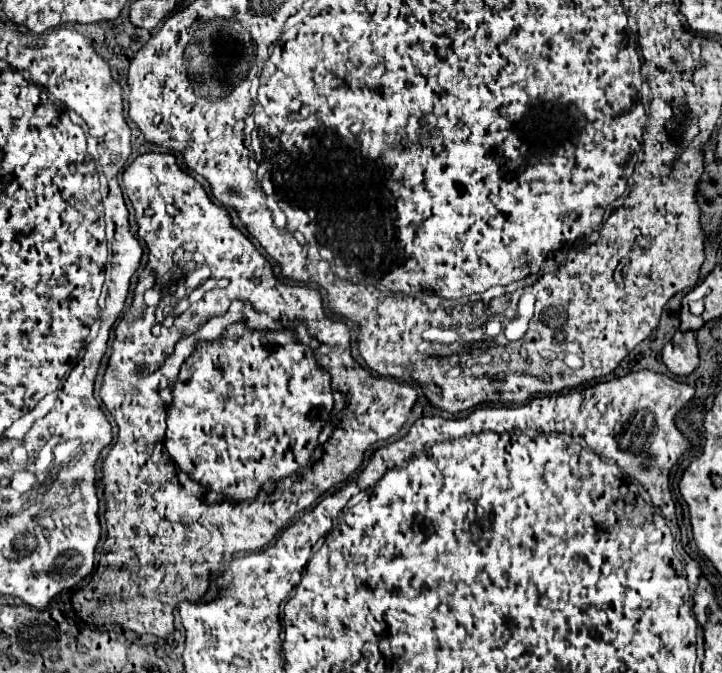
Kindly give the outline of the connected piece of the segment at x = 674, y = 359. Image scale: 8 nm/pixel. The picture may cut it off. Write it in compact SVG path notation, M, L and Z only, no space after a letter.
M675 332L675 336L663 346L663 362L673 374L691 374L699 366L695 332Z

